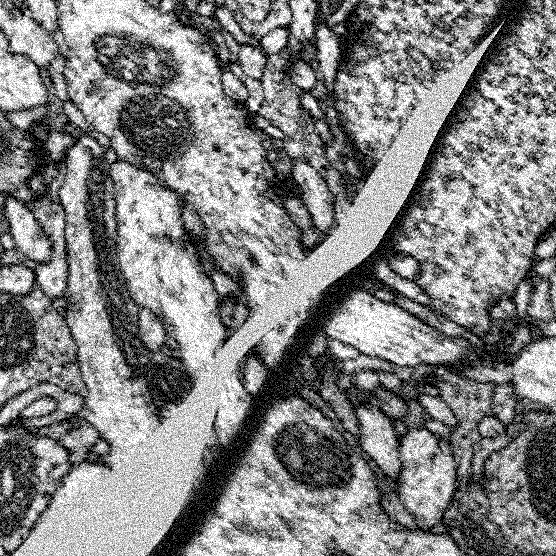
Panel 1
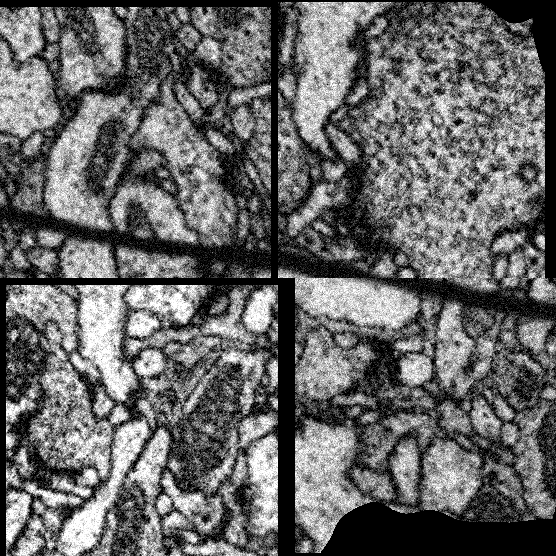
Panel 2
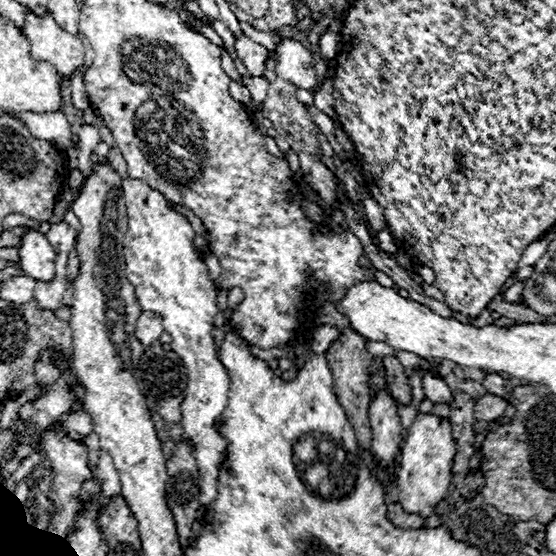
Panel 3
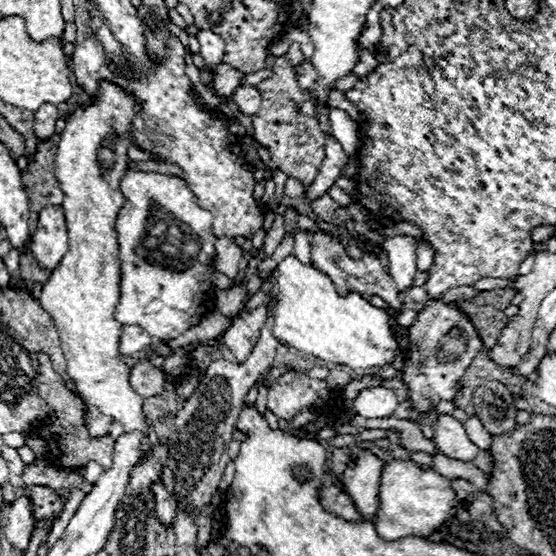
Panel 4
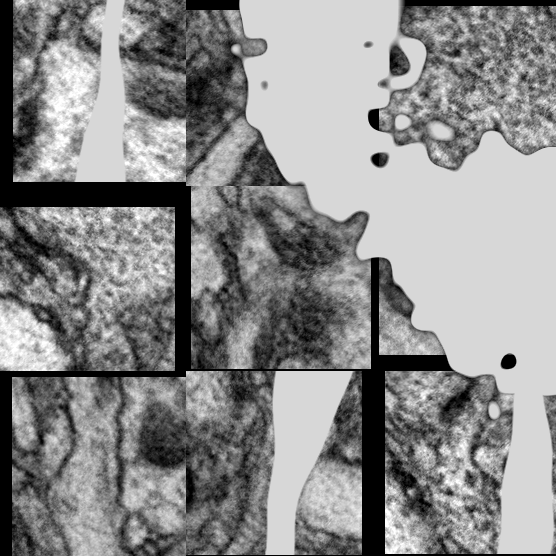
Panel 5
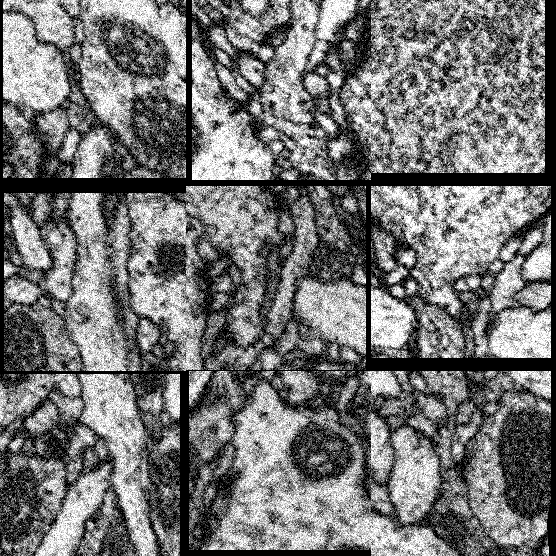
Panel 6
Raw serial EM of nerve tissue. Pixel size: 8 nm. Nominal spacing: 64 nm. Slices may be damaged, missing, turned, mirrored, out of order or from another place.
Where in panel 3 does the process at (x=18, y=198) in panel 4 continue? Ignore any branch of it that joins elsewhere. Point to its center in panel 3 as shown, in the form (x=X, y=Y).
(x=38, y=258)

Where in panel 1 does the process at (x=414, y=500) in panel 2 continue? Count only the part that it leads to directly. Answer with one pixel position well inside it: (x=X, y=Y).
(x=379, y=440)

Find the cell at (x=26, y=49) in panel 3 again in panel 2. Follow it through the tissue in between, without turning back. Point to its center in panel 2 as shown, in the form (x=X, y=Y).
(x=20, y=99)

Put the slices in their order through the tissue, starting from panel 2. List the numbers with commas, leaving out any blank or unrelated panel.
2, 4, 5, 6, 1, 3

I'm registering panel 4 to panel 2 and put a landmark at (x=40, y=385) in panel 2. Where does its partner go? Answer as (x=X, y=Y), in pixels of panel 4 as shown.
(x=34, y=400)

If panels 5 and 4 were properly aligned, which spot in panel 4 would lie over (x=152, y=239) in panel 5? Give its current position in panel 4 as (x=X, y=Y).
(x=509, y=227)

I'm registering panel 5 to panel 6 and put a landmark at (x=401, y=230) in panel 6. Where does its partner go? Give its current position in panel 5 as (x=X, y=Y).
(x=69, y=256)

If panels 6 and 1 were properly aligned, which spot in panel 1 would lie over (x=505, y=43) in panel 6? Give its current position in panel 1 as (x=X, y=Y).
(x=508, y=61)

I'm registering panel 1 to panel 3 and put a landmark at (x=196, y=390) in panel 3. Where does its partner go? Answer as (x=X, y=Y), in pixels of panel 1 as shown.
(x=228, y=419)

